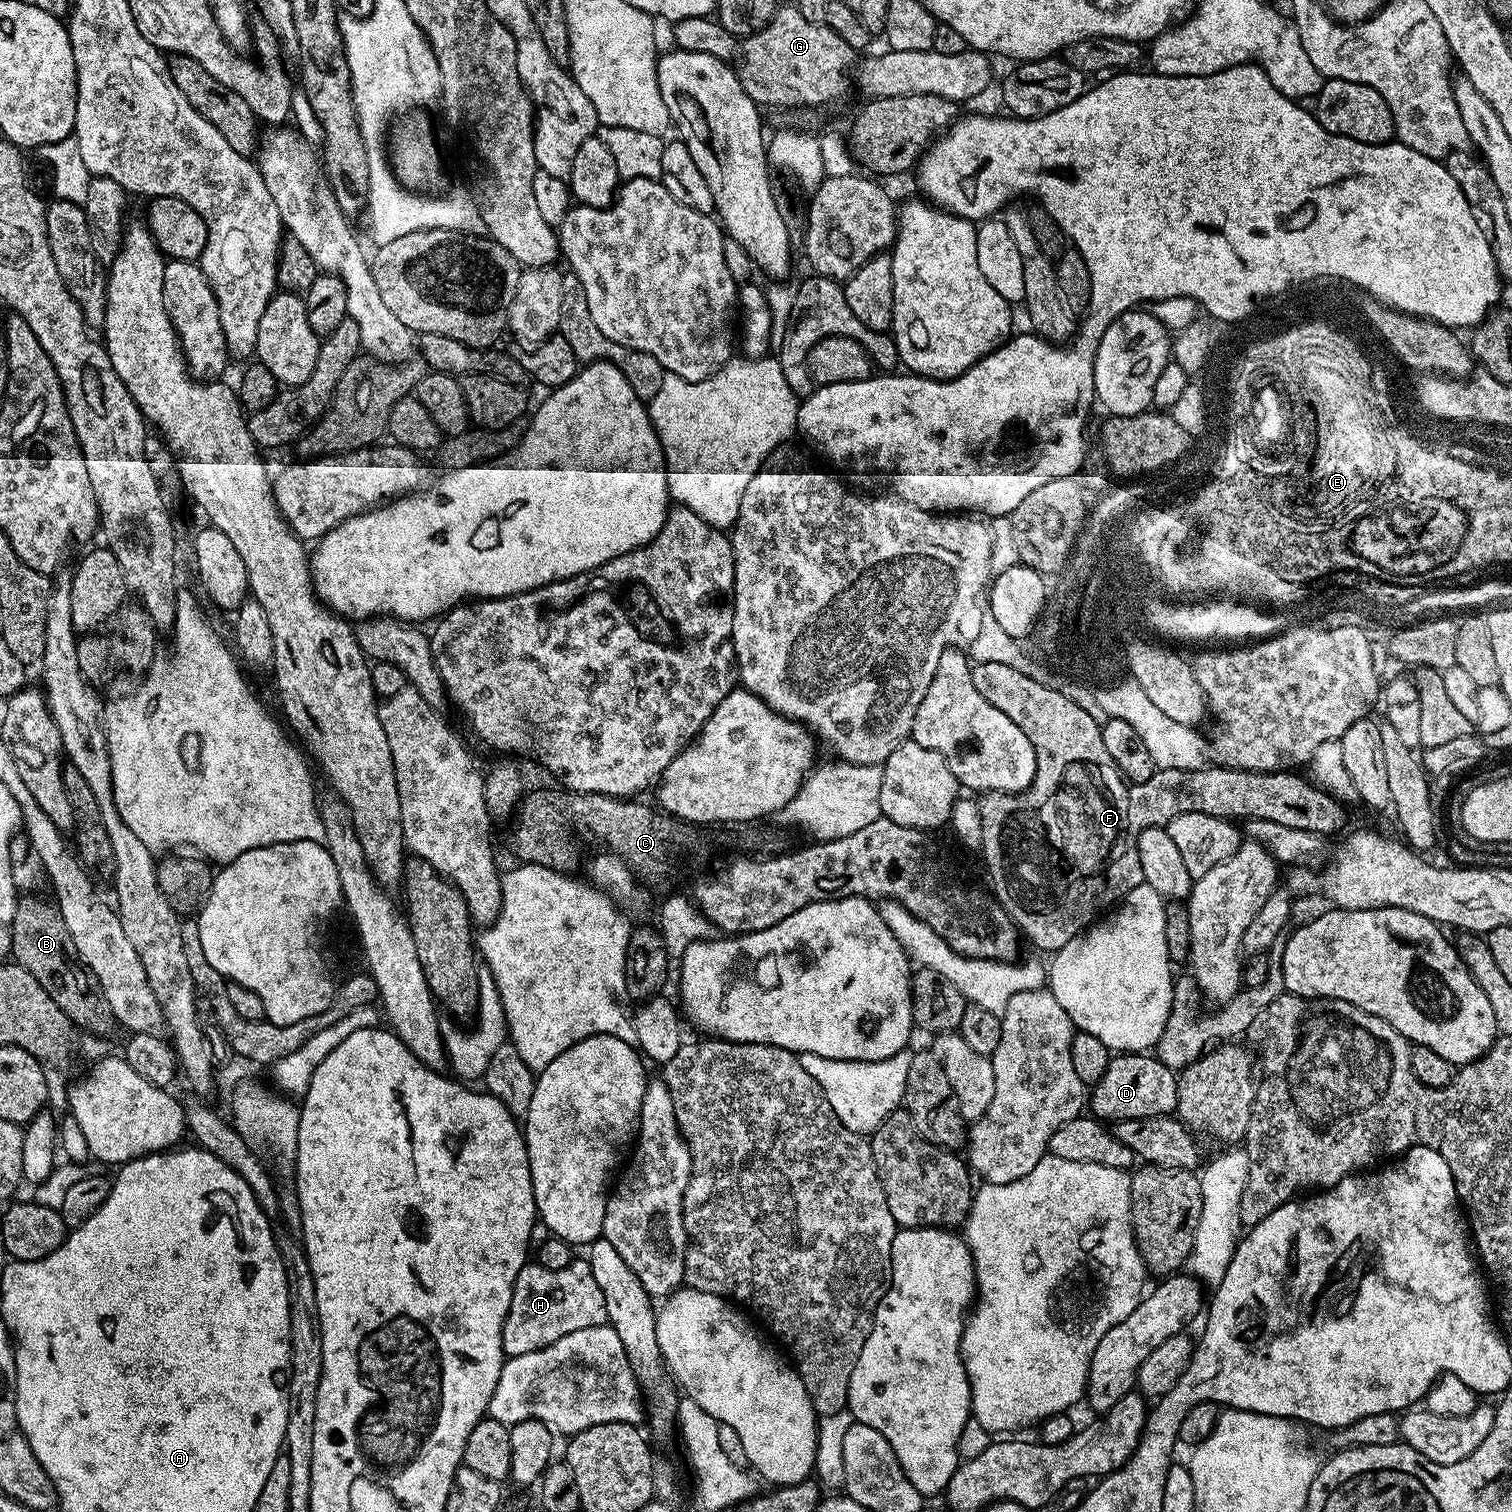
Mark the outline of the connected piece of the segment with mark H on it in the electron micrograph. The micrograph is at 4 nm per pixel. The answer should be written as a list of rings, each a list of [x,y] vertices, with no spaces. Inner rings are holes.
[[[573,1258],[570,1266],[562,1270],[546,1270],[535,1262],[525,1263],[514,1282],[510,1298],[510,1310],[502,1330],[502,1346],[505,1357],[530,1354],[542,1350],[574,1330],[586,1330],[590,1326],[608,1324],[606,1298],[601,1277],[580,1258]]]

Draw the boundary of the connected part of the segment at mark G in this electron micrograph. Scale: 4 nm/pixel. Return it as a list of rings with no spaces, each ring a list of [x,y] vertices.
[[[795,6],[777,7],[762,30],[743,37],[738,48],[738,75],[746,94],[776,108],[816,108],[850,88],[854,50],[826,26],[802,18]]]

